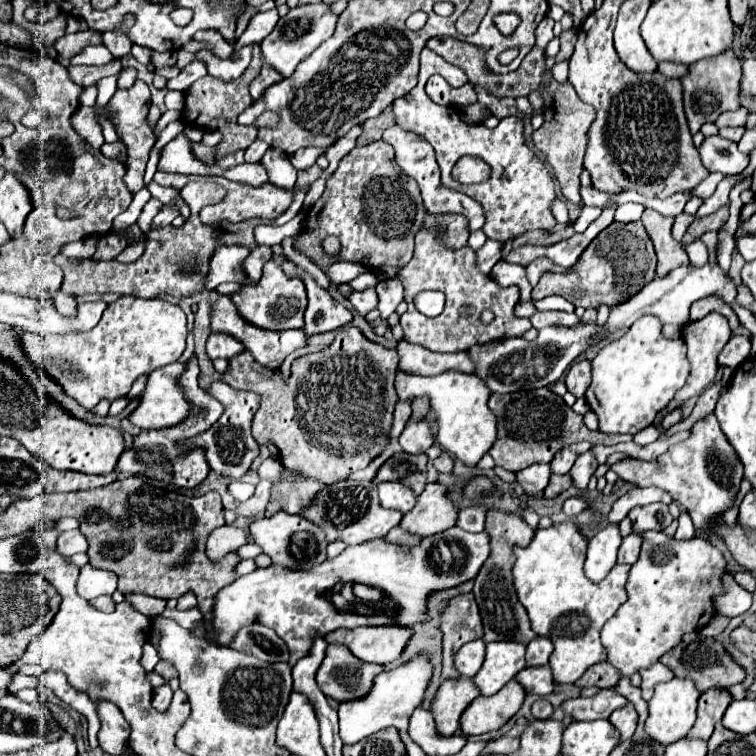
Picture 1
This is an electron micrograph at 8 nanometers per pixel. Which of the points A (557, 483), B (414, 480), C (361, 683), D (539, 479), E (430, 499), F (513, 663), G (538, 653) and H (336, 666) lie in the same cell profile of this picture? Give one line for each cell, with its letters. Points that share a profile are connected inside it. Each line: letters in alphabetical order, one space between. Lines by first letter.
A
B
C H
D
E
F
G

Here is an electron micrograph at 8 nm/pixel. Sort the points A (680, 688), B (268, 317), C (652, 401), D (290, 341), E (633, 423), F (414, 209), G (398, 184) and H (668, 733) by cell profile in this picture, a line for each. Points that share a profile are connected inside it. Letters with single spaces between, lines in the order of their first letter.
A H
B
C E
D
F G

